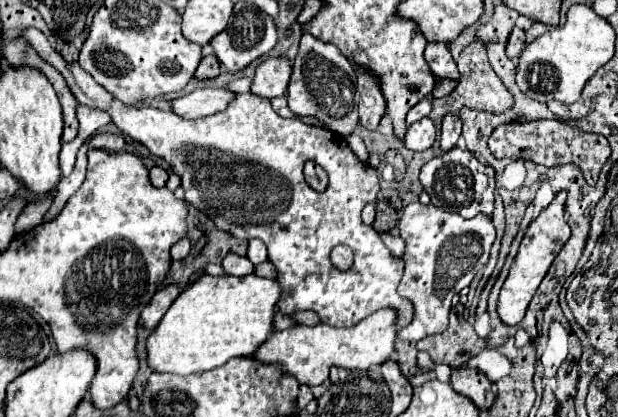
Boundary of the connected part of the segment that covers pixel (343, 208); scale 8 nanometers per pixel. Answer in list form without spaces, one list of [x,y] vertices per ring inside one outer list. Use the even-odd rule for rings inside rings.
[[[23,30],[19,34],[27,46],[31,46],[45,62],[55,66],[67,84],[71,86],[71,92],[75,94],[79,104],[85,104],[89,108],[105,110],[113,124],[133,140],[141,142],[149,148],[151,154],[161,156],[171,164],[171,170],[181,176],[181,186],[185,190],[185,200],[193,204],[197,210],[205,212],[219,230],[225,230],[233,234],[239,240],[259,238],[265,242],[269,250],[269,260],[277,268],[277,282],[283,286],[287,296],[279,302],[279,308],[283,314],[295,314],[303,310],[313,310],[319,314],[323,324],[343,328],[353,326],[365,316],[383,310],[383,308],[395,308],[399,310],[397,324],[399,328],[405,328],[411,322],[411,302],[401,298],[397,294],[397,286],[403,276],[403,260],[395,260],[389,252],[389,248],[383,244],[381,236],[373,230],[373,226],[365,226],[361,220],[361,208],[377,202],[377,194],[381,190],[377,170],[369,164],[361,162],[355,152],[349,148],[347,140],[339,134],[333,134],[331,130],[309,126],[301,122],[299,118],[281,118],[267,98],[259,98],[251,92],[237,94],[235,100],[229,102],[227,110],[199,118],[199,120],[185,120],[173,112],[163,112],[157,108],[135,108],[119,102],[113,98],[103,86],[99,86],[77,62],[67,62],[45,38],[39,30]],[[315,160],[329,176],[327,190],[315,192],[307,186],[303,178],[303,162]],[[339,244],[345,244],[353,250],[355,262],[349,270],[341,272],[331,262],[331,250]]]

